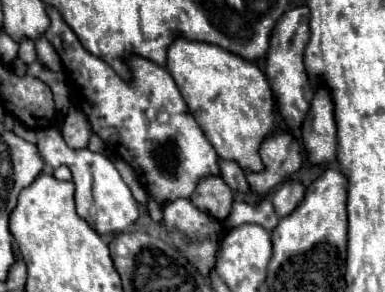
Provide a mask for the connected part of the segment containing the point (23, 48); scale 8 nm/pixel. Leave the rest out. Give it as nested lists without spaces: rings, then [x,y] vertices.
[[[21,39],[19,41],[19,59],[23,59],[27,65],[31,65],[33,61],[37,61],[37,53],[35,53],[35,43],[33,39]]]

